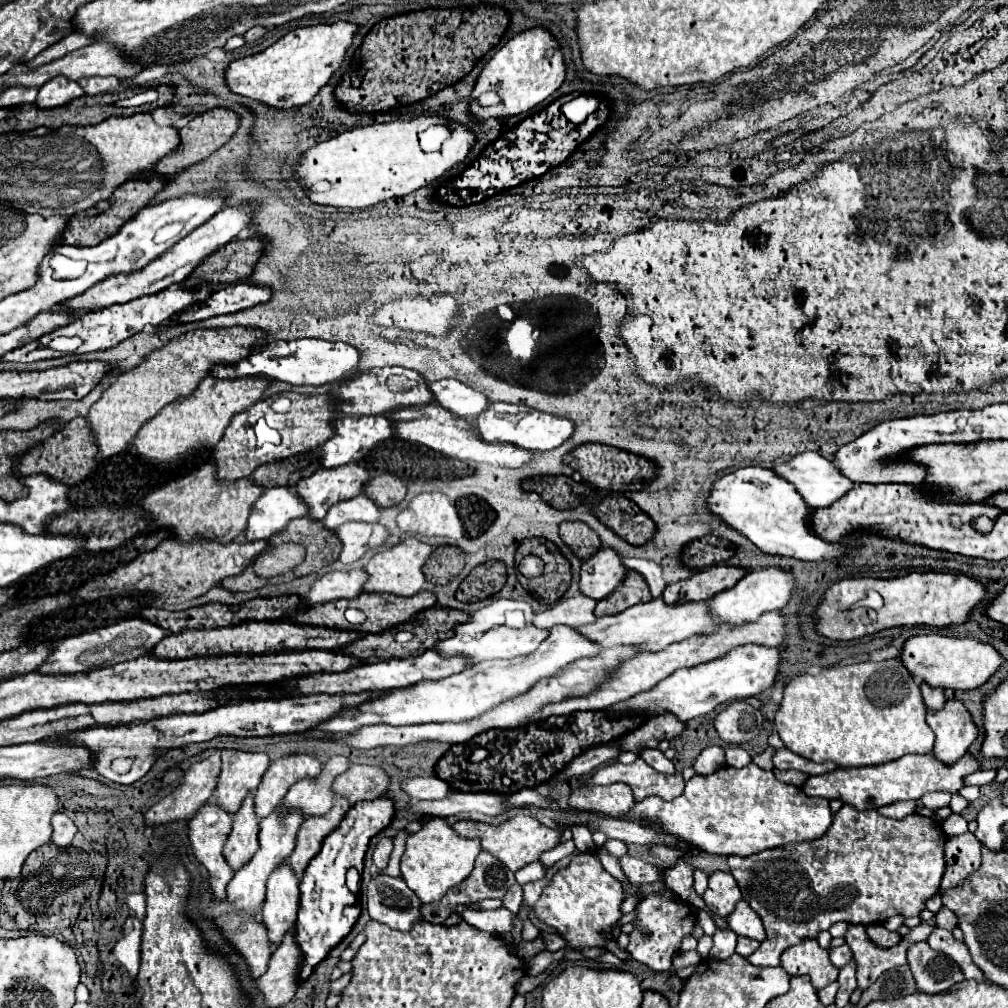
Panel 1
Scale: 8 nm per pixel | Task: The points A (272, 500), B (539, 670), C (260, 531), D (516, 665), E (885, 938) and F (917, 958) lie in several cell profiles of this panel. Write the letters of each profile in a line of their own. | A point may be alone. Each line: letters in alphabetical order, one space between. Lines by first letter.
A C
B D
E
F

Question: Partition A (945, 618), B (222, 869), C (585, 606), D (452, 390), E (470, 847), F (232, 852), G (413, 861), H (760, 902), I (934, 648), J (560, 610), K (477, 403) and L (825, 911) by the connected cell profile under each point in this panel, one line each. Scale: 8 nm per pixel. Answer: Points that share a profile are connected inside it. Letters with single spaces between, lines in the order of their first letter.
A
B
C J
D K
E G
F
H L
I

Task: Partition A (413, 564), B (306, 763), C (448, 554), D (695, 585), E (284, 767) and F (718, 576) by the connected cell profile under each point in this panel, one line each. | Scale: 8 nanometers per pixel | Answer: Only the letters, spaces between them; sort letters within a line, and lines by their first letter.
A
B E
C
D F

